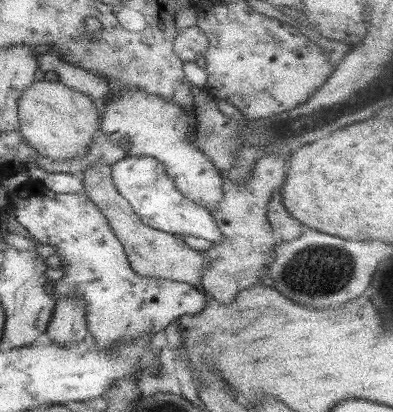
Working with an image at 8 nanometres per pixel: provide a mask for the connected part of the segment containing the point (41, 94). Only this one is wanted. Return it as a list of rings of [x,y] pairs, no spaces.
[[[58,80],[32,82],[17,101],[22,139],[37,153],[51,160],[72,160],[85,156],[96,134],[100,133],[100,112],[86,94],[67,88]]]

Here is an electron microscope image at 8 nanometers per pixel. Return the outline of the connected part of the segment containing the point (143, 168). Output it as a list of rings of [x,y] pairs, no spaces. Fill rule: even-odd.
[[[127,156],[110,165],[113,187],[133,209],[139,220],[151,228],[181,236],[195,236],[220,242],[222,234],[210,212],[181,197],[164,173],[163,165],[150,156]]]

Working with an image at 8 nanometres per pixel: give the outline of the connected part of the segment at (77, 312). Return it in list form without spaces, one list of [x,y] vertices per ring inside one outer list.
[[[80,296],[55,300],[55,310],[46,328],[51,344],[73,346],[88,336],[83,307]]]

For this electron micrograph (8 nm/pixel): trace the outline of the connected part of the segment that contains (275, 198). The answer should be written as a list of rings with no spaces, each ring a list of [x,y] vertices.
[[[280,187],[273,189],[273,196],[266,203],[266,219],[272,228],[275,239],[288,241],[297,238],[303,233],[303,230],[301,229],[302,224],[295,220],[282,205]]]

